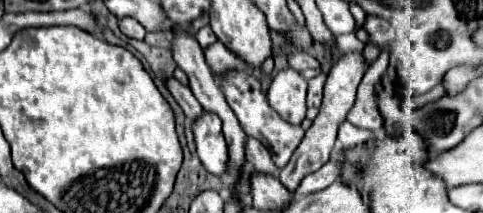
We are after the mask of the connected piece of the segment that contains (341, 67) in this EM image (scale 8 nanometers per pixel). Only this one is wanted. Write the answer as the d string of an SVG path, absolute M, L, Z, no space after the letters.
M346 53L342 55L342 59L338 63L334 63L330 75L328 75L328 81L326 81L326 87L324 87L324 99L322 99L322 105L320 105L320 113L318 117L314 119L312 127L306 131L302 143L298 145L298 149L294 151L290 163L280 171L278 179L284 183L284 187L288 191L294 191L300 181L318 171L328 159L330 159L330 151L334 147L334 141L336 141L336 131L338 131L338 125L346 119L346 113L350 111L350 107L354 105L354 99L356 99L356 89L358 89L358 83L362 81L364 73L366 73L366 63L362 59L360 53Z

